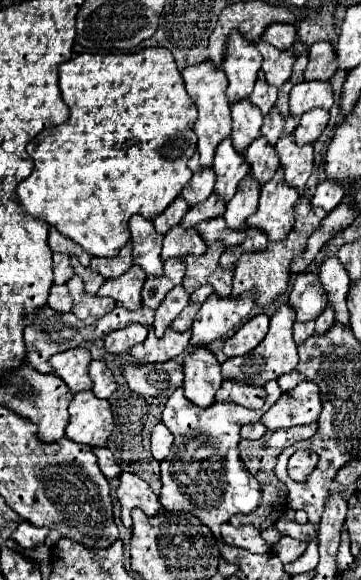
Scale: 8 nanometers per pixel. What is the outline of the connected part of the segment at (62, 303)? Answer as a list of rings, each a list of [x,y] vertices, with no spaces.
[[[53,285],[53,287],[51,287],[49,307],[55,309],[55,311],[59,311],[59,313],[67,313],[67,311],[71,311],[73,301],[71,301],[71,295],[69,295],[67,285]]]

